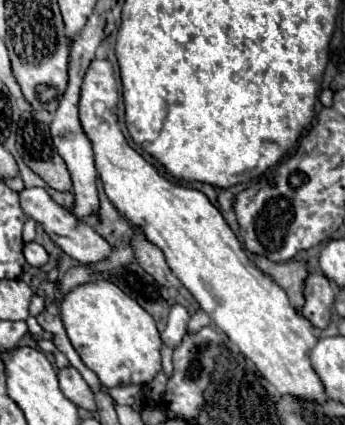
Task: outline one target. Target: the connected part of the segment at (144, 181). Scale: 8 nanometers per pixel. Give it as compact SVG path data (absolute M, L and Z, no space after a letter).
M92 60L80 92L80 124L84 128L84 134L92 142L96 172L116 210L120 210L130 224L140 224L140 228L144 228L148 240L152 240L152 244L156 244L164 252L174 276L190 290L190 294L196 298L200 308L212 318L212 322L228 334L228 338L240 348L240 352L248 360L256 364L256 368L276 388L278 394L294 394L304 400L324 402L324 386L310 366L310 350L318 342L318 338L312 334L312 324L290 306L286 292L270 276L260 272L256 266L250 266L242 244L222 218L220 210L216 210L216 206L212 206L202 192L172 184L170 180L160 176L158 170L152 164L148 164L134 148L128 146L120 130L118 116L114 112L118 104L118 90L114 88L116 80L112 64L108 60Z

